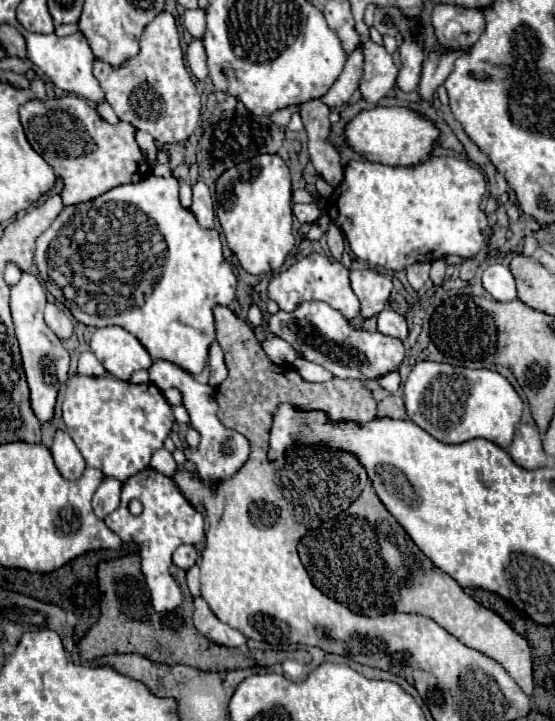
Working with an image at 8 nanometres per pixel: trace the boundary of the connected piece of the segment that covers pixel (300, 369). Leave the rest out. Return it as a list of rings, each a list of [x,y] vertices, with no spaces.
[[[305,359],[293,361],[293,367],[297,369],[297,373],[299,373],[305,381],[321,383],[321,381],[331,381],[331,379],[333,379],[333,373],[329,373],[329,369],[317,365],[317,363],[309,363],[309,361],[305,361]]]

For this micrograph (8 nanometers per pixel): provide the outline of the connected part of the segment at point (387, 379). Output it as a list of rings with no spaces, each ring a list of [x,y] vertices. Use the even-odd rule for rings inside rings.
[[[399,371],[385,373],[385,377],[377,377],[377,383],[379,383],[383,389],[387,389],[389,393],[395,393],[395,391],[399,389],[399,383],[401,383],[401,379],[399,379]]]

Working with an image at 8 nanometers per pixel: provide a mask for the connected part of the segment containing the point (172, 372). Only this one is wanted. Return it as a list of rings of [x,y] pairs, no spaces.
[[[163,359],[153,361],[153,365],[149,367],[149,379],[151,379],[153,385],[161,387],[161,391],[165,391],[165,387],[177,387],[183,393],[183,405],[187,407],[189,417],[191,417],[189,425],[195,427],[201,433],[201,443],[197,447],[197,453],[189,457],[191,461],[195,461],[199,477],[203,481],[209,481],[209,483],[215,483],[215,481],[231,477],[247,461],[247,457],[249,457],[249,443],[247,443],[247,439],[241,433],[225,429],[219,423],[219,419],[217,419],[217,401],[213,397],[215,389],[209,387],[209,385],[197,383],[193,379],[193,375],[189,375],[185,369],[181,369],[175,363],[163,361]]]

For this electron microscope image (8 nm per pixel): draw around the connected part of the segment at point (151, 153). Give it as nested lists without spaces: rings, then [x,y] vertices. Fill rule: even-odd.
[[[137,131],[137,143],[139,143],[139,147],[143,149],[143,153],[147,155],[147,159],[149,159],[149,165],[153,167],[155,165],[155,153],[157,153],[157,147],[155,147],[155,141],[153,141],[153,137],[149,137],[149,133],[145,133],[145,131]]]

